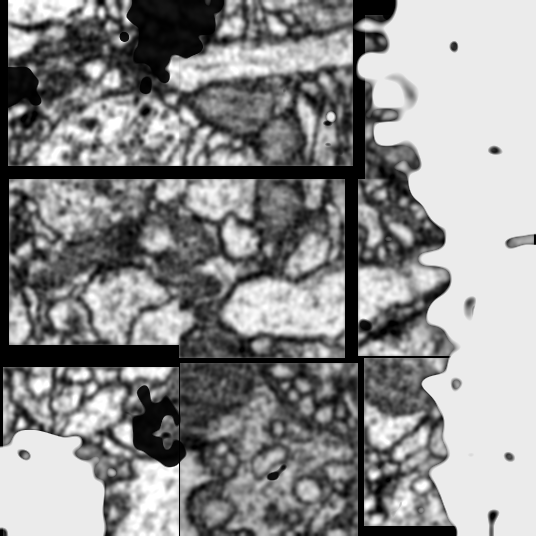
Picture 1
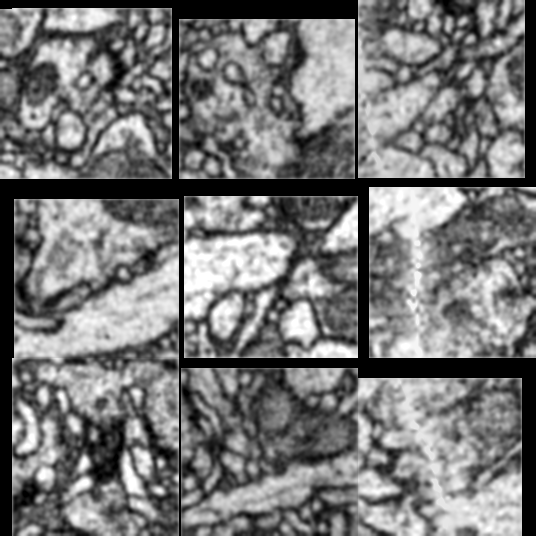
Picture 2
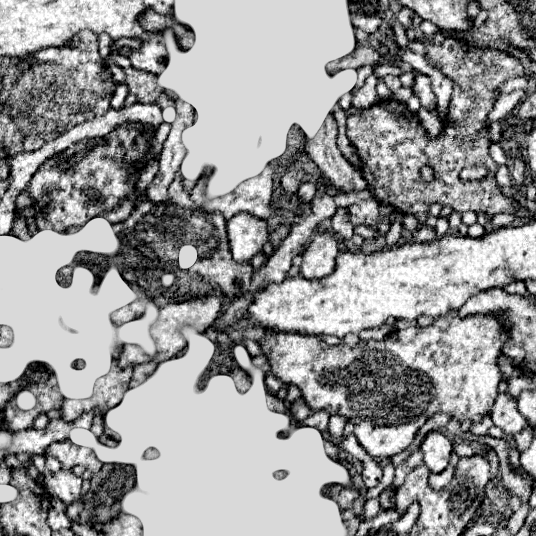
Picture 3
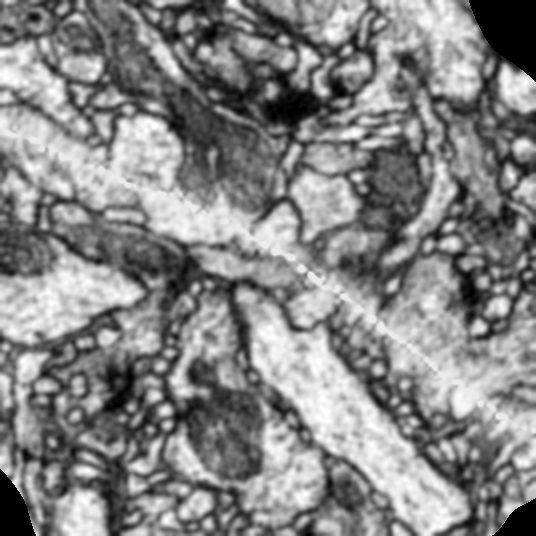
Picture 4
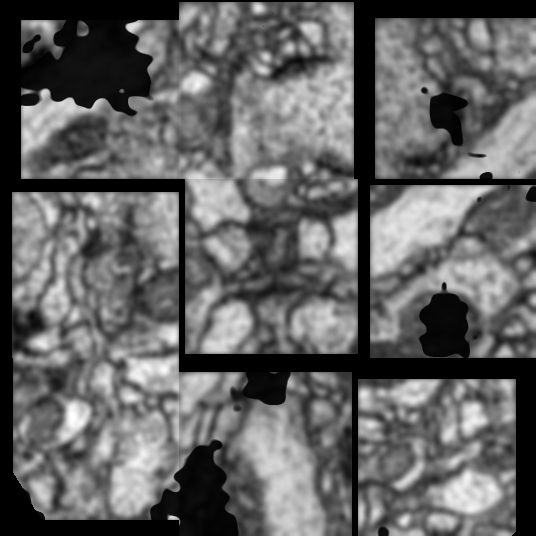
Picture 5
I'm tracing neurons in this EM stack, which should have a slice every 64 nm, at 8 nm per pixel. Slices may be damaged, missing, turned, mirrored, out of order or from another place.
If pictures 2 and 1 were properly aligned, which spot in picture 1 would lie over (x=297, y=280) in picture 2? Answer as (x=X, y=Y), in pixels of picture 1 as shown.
(x=233, y=281)

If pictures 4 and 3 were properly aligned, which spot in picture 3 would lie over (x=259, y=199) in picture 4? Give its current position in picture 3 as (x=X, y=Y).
(x=209, y=237)

